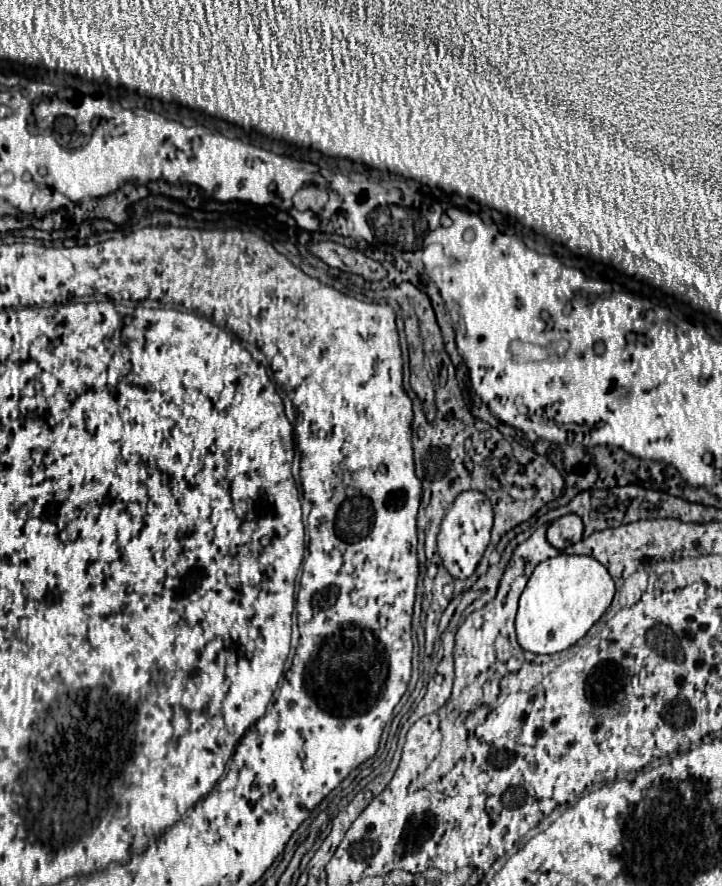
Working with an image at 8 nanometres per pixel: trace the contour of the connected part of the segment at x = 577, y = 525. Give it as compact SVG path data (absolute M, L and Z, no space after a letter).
M563 515L557 521L553 521L547 529L547 541L557 549L571 547L581 539L583 539L583 521L579 519L579 515Z

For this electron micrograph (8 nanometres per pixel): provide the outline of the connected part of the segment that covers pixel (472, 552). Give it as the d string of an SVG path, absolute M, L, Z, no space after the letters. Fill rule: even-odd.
M465 491L453 501L453 505L449 507L447 515L441 521L441 531L437 535L439 555L443 559L443 567L451 573L451 577L467 579L469 575L473 575L479 559L483 557L489 545L491 527L493 527L493 509L483 493Z

